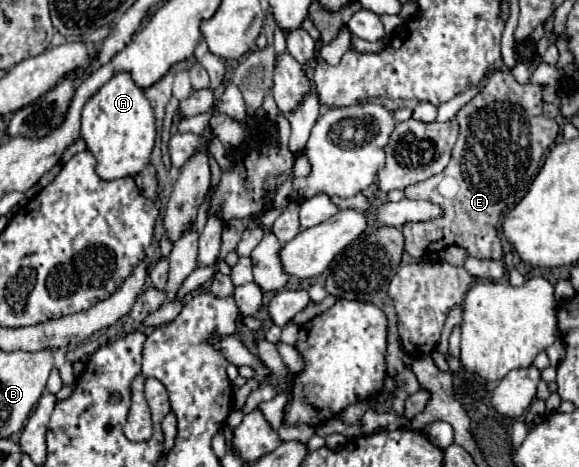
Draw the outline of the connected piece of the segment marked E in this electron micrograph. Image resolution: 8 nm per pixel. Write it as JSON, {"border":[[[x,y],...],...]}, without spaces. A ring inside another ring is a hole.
{"border":[[[504,65],[496,73],[488,77],[488,83],[484,89],[480,89],[456,115],[454,121],[460,127],[458,141],[452,149],[450,163],[446,169],[434,177],[428,177],[426,181],[420,181],[418,185],[408,185],[404,189],[406,199],[424,199],[432,201],[442,207],[442,215],[434,221],[420,221],[420,223],[406,223],[402,227],[402,233],[406,237],[404,249],[420,259],[426,253],[438,253],[442,247],[460,245],[464,247],[472,257],[476,259],[502,259],[502,243],[498,237],[498,225],[502,213],[510,211],[528,191],[530,183],[538,175],[540,161],[544,151],[554,145],[554,139],[558,137],[558,123],[554,119],[544,117],[542,113],[542,87],[540,85],[520,85],[510,69]]]}

